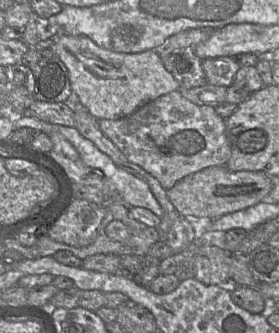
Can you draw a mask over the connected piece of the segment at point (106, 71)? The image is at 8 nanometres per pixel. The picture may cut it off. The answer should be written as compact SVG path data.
M59 34L53 40L56 56L68 70L73 96L97 120L127 117L148 102L180 88L154 50L118 53L99 47L87 36L68 34Z

